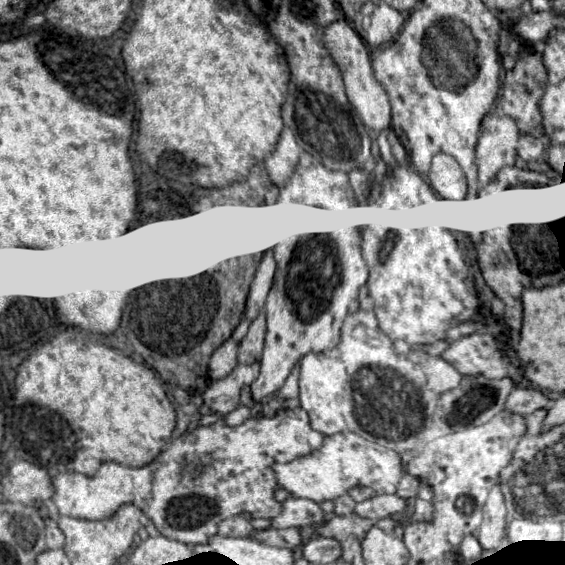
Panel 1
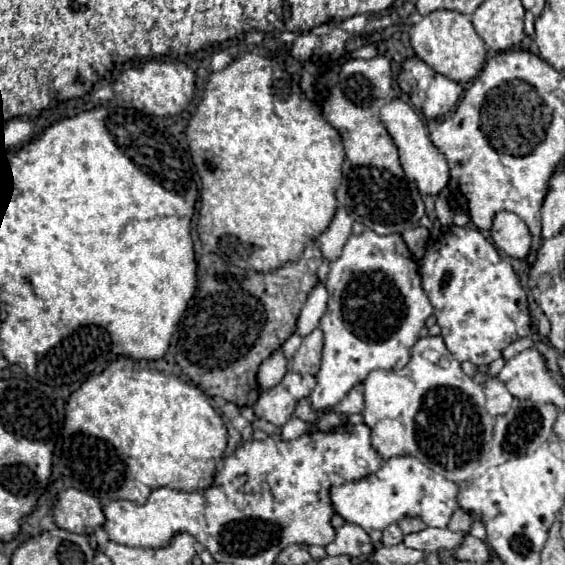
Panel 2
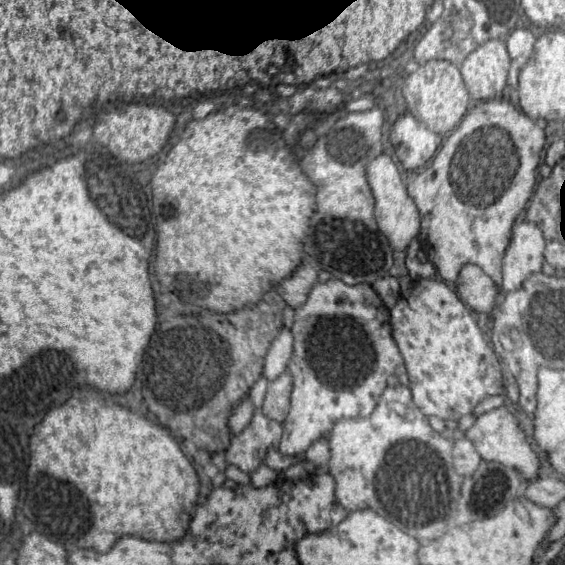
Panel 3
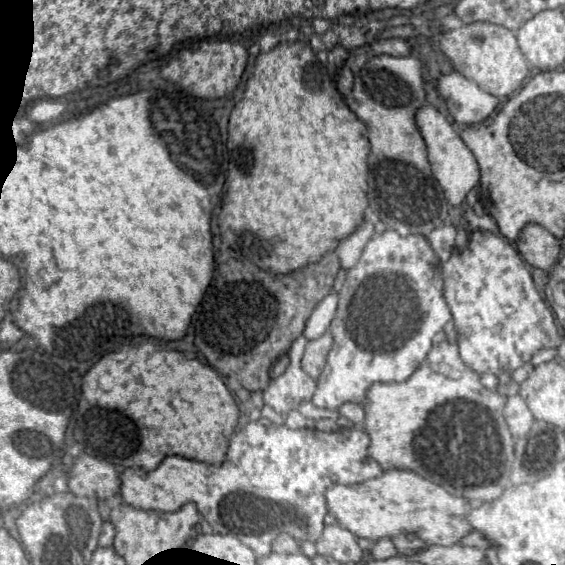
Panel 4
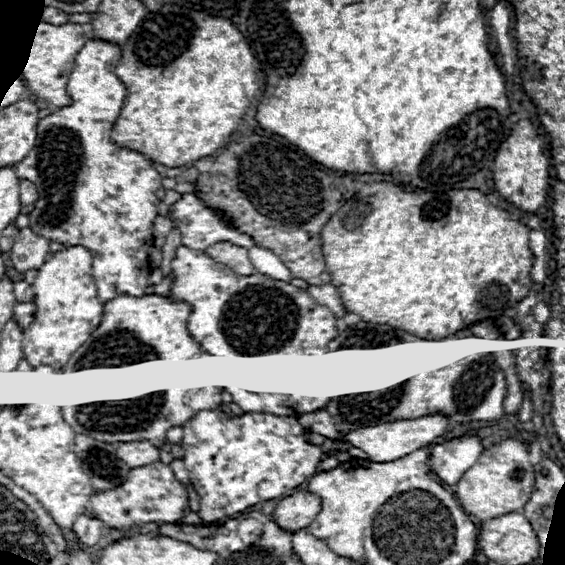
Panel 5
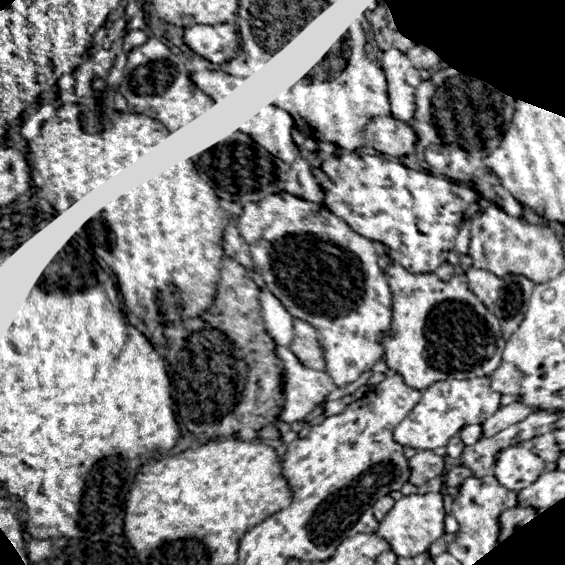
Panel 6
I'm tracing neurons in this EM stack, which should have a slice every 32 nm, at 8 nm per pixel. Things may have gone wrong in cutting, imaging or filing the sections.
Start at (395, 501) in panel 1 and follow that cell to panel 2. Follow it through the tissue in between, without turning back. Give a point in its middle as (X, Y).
(432, 541)

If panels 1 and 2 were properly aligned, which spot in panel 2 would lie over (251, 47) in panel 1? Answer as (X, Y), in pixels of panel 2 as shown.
(307, 134)

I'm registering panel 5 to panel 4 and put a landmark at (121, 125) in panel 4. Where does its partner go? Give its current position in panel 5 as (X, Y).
(479, 82)

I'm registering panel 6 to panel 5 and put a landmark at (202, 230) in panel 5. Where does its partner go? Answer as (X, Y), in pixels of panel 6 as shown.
(308, 384)

